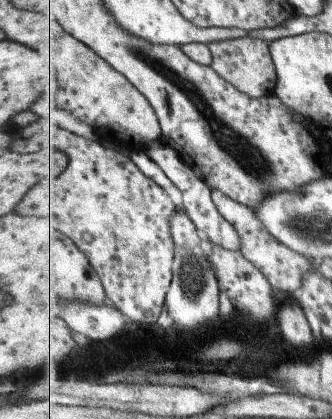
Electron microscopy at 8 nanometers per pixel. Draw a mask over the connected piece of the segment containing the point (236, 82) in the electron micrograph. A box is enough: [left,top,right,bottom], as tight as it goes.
[209,36,278,98]

